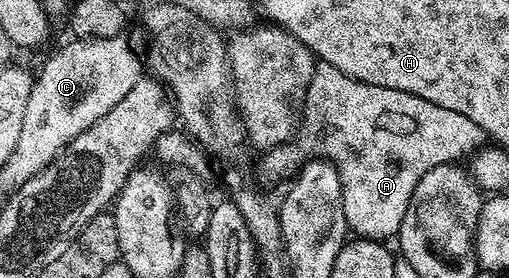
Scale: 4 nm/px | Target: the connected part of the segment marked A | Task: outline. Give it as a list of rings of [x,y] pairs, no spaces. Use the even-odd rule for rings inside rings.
[[[319,60],[313,70],[313,78],[309,82],[309,90],[303,103],[303,119],[297,133],[297,145],[299,144],[300,150],[304,152],[304,157],[322,158],[331,161],[335,165],[345,193],[348,229],[356,237],[380,242],[386,241],[388,239],[386,236],[394,237],[398,233],[405,216],[405,210],[409,206],[409,198],[413,194],[417,182],[421,182],[421,178],[425,178],[425,174],[429,170],[433,170],[442,164],[454,164],[463,162],[463,159],[466,161],[468,158],[474,157],[484,147],[482,144],[488,143],[488,140],[487,132],[481,130],[481,126],[477,126],[477,122],[472,122],[471,119],[465,118],[465,114],[461,114],[457,110],[445,110],[445,106],[437,106],[433,102],[429,102],[425,98],[417,98],[413,94],[405,94],[405,90],[389,90],[389,86],[373,86],[369,82],[354,80],[345,74],[341,74],[341,70],[337,70],[337,66],[329,66],[329,62],[324,60]]]

